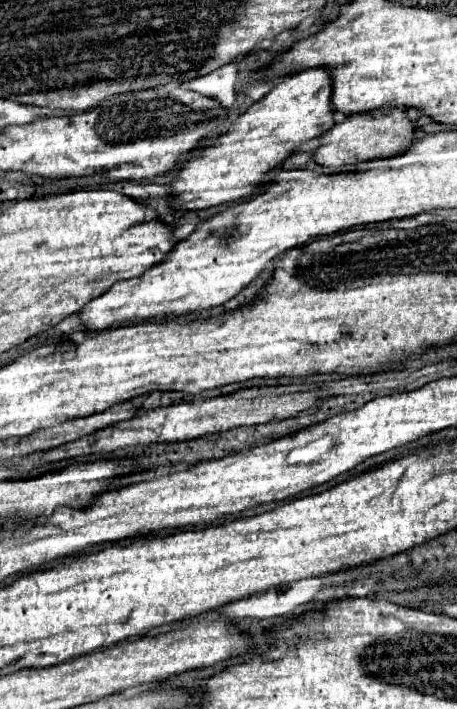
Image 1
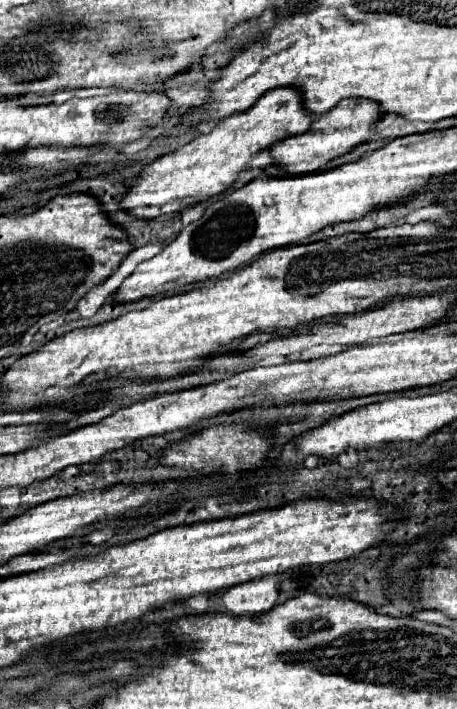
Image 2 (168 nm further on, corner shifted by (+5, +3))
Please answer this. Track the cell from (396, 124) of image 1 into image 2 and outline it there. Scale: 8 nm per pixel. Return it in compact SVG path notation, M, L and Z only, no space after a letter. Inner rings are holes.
M343 99L337 107L333 107L327 115L321 115L315 119L313 129L287 137L271 147L273 151L273 161L277 165L283 165L291 175L295 173L313 173L325 167L329 161L345 155L353 147L357 147L361 141L367 141L375 131L381 121L383 113L379 111L377 101L369 99Z

